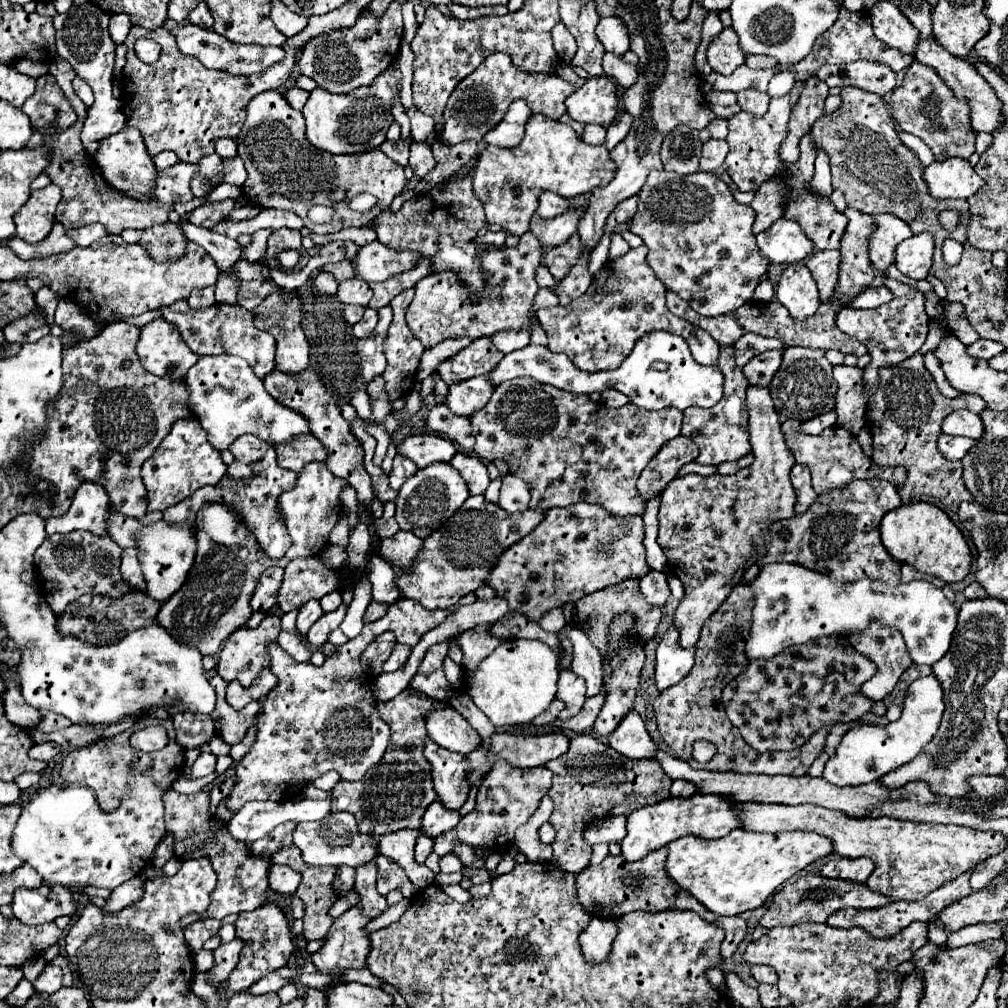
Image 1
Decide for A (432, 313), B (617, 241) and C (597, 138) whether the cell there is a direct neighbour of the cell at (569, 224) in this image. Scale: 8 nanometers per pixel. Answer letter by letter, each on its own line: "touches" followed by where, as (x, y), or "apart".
A: touches (538, 239)
B: apart
C: apart

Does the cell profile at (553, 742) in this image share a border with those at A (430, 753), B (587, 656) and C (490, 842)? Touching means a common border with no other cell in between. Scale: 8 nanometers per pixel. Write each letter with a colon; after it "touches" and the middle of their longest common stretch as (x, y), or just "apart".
A: touches (468, 771)
B: apart
C: touches (517, 765)

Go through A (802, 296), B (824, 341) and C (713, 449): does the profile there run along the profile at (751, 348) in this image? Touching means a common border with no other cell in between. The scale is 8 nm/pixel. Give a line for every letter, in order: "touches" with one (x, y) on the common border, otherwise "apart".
A: apart
B: touches (760, 335)
C: touches (734, 359)

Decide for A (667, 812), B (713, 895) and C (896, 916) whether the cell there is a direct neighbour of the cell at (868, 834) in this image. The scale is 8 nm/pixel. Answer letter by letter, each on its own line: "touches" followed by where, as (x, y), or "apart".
A: touches (739, 815)
B: touches (791, 831)
C: touches (931, 891)

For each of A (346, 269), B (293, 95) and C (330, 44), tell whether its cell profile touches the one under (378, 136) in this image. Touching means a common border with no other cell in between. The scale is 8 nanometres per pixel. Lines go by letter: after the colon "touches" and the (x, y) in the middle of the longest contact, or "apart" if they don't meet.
A: apart
B: touches (306, 101)
C: touches (357, 87)

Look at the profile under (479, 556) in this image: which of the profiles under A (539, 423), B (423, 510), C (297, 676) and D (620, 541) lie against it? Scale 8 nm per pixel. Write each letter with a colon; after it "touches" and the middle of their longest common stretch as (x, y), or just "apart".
A: touches (537, 509)
B: touches (448, 518)
C: touches (423, 605)
D: touches (512, 545)

